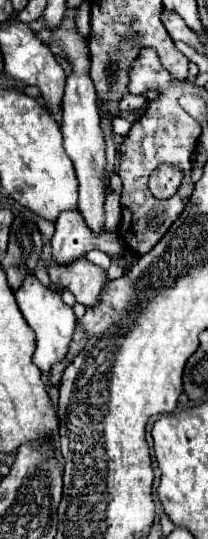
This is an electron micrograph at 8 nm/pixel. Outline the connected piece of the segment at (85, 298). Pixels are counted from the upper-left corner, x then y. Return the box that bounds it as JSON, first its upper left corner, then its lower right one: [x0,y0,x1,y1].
[48,258,110,306]

